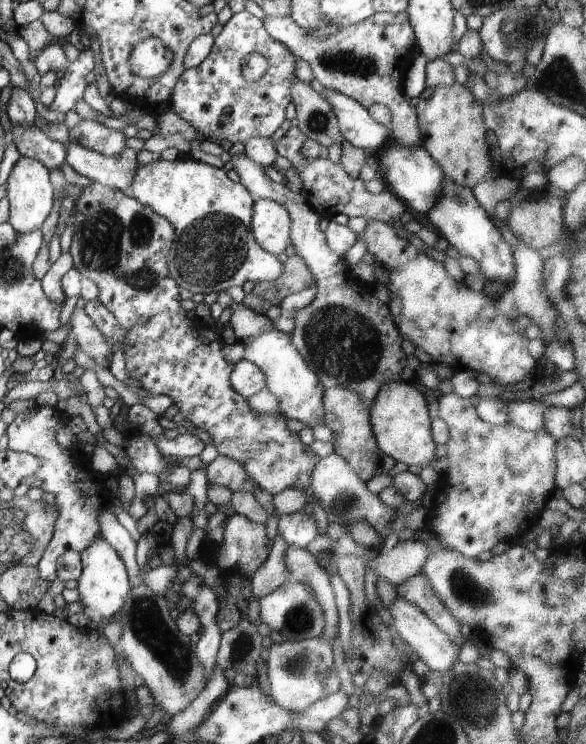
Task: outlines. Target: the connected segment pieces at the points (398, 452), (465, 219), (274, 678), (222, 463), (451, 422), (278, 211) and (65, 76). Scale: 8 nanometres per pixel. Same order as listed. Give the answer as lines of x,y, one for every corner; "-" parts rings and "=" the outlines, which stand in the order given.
406,380
388,381
369,410
371,426
379,449
392,457
394,463
404,462
408,466
424,468
436,458
436,444
430,434
430,418
426,398
414,388
406,384
=
450,180
446,181
443,186
442,196
433,204
433,207
428,210
427,216
425,216
428,224
437,232
439,238
446,238
449,244
452,244
461,256
470,256
478,260
480,263
480,273
487,280
495,278
501,281
509,281
509,286
511,286
515,281
515,260
513,259
513,252
504,240
498,224
479,203
475,197
474,190
=
316,637
285,641
268,649
267,675
273,701
289,711
301,713
318,699
340,690
340,678
334,670
332,643
=
218,455
215,460
205,468
207,472
208,486
218,484
226,486
232,491
246,490
256,494
262,491
261,488
248,477
245,466
237,460
=
440,393
436,399
439,404
438,417
446,422
449,430
449,440
446,443
448,470
441,481
446,498
434,508
434,518
430,522
432,530
429,533
438,538
444,548
460,551
468,558
478,558
480,552
491,551
498,542
518,536
538,518
542,508
545,508
548,500
546,490
550,496
554,488
554,472
557,469
555,450
558,440
545,429
525,431
514,423
493,425
484,422
476,413
473,398
=
257,199
251,226
256,242
265,251
278,255
290,246
291,215
284,205
268,199
=
90,49
80,51
80,55
72,61
68,68
58,77
56,95
48,110
58,110
64,112
74,110
74,105
82,99
84,88
86,88
86,75
96,68
94,54

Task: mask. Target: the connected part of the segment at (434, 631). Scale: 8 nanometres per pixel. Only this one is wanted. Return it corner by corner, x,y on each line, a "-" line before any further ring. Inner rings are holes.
397,596
395,602
388,608
394,618
394,628
398,634
416,652
418,659
428,666
430,673
444,674
458,661
459,646
443,630
436,626
414,603

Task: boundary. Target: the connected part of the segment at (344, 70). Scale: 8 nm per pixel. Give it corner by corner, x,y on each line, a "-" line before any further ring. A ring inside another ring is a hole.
386,11
374,13
370,18
357,22
347,27
342,27
335,34
320,37
318,33
309,32
294,22
290,16
273,17
266,15
263,23
267,27
267,33
273,39
287,46
293,55
306,60
313,72
313,77
326,89
336,89
342,94
353,98
364,108
376,103
386,106
391,112
393,126
390,126
392,138
399,143
411,147
422,147
419,124
417,121
417,110
414,110
412,102
406,91
407,70
414,60
415,31
411,25
410,15
406,13
392,14

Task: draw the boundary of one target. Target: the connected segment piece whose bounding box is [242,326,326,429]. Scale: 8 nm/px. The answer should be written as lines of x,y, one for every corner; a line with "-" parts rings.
274,326
252,340
242,341
242,344
245,345
246,350
243,358
255,362
263,370
266,375
266,388
278,397
281,414
286,418
300,420
308,428
313,429
315,426
322,425
325,420
323,398
326,388
292,344
289,334
279,331

